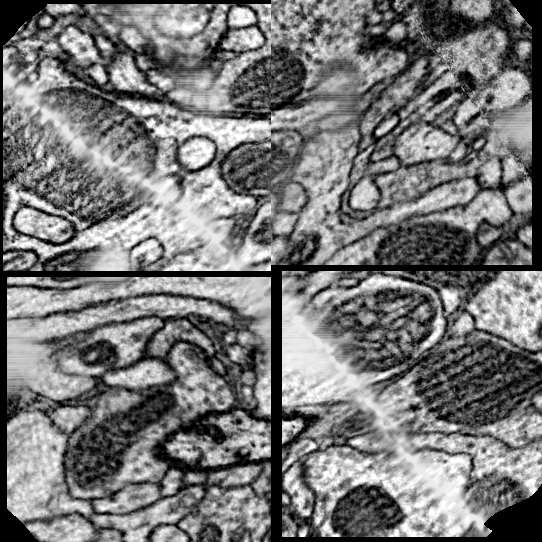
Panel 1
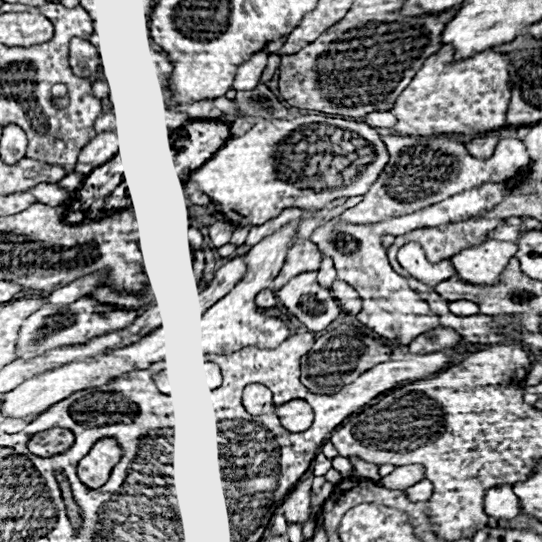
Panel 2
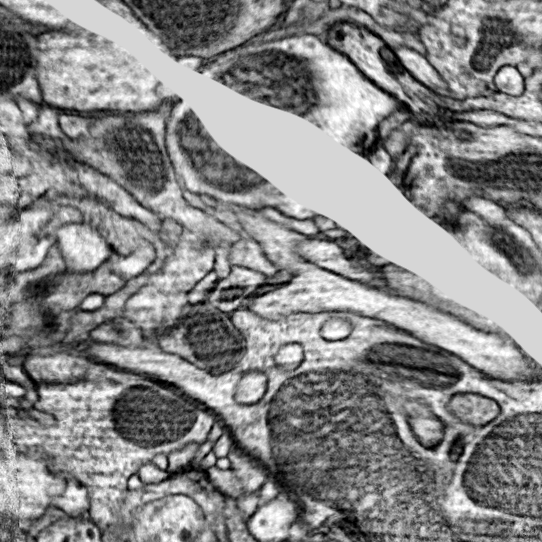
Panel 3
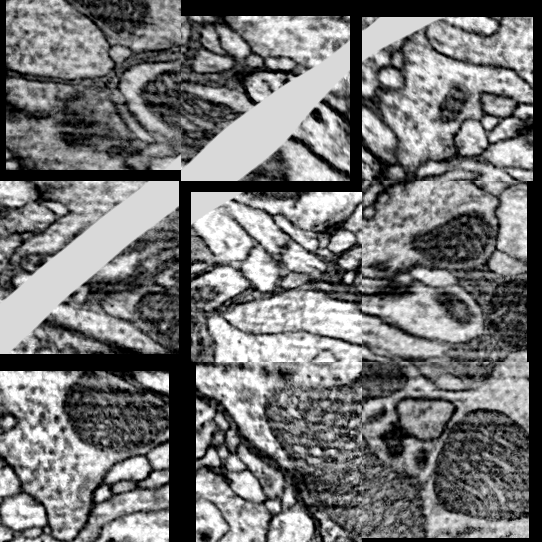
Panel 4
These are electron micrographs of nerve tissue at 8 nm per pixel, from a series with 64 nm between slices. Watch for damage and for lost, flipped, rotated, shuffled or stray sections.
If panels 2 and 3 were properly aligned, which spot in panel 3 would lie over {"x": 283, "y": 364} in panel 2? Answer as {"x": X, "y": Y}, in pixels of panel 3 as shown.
{"x": 260, "y": 333}

